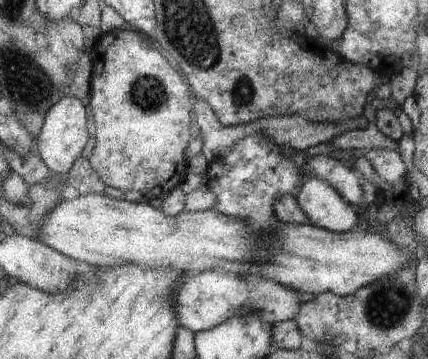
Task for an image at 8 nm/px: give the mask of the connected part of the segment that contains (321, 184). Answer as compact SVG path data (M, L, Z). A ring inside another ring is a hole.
M308 177L295 197L308 223L333 233L345 233L357 225L357 213L349 203L323 179Z

